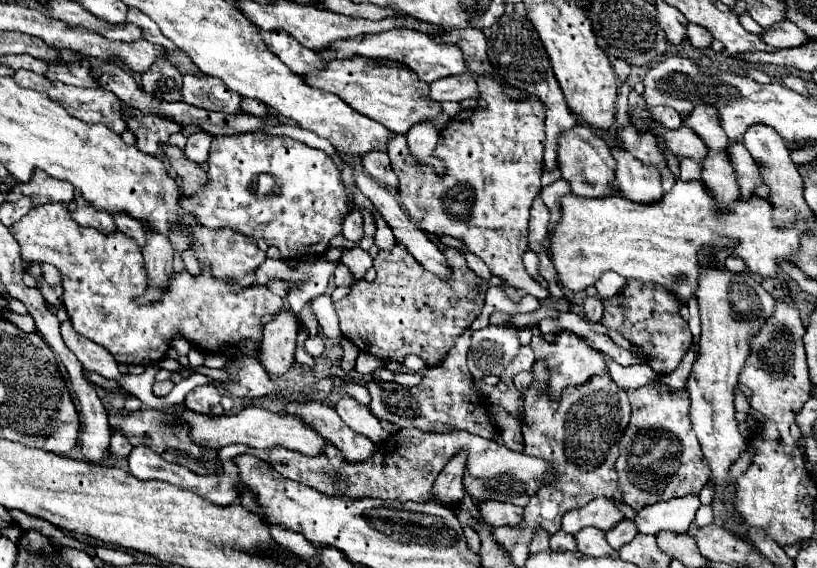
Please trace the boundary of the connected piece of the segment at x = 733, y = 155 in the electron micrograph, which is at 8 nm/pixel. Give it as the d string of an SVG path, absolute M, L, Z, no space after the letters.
M733 142L729 146L729 158L735 166L735 172L737 172L737 178L741 184L741 196L747 200L751 196L753 188L761 184L761 170L755 164L755 160L751 158L751 154L747 154L747 148L743 144Z

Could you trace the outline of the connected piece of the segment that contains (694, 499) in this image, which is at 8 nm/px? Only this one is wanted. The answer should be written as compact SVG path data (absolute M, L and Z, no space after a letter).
M687 494L683 498L659 502L643 508L635 518L635 526L643 534L657 534L661 530L673 534L687 534L699 506L701 502L697 494Z

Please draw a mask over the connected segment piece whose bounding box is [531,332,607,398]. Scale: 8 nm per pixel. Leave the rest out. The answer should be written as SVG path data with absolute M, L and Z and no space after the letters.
M559 332L555 342L543 342L541 336L533 336L531 340L531 348L535 352L535 358L547 358L549 362L549 370L551 370L551 398L559 398L561 390L567 386L579 386L583 382L587 382L587 378L591 378L593 374L603 374L603 370L607 370L607 358L589 348L585 344L585 340L581 340L579 336L575 336L573 332Z

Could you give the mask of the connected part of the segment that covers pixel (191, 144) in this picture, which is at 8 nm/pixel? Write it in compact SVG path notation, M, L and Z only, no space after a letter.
M197 132L193 136L187 138L187 146L185 146L185 156L197 164L207 162L207 154L209 154L209 144L211 144L211 134L207 132Z

